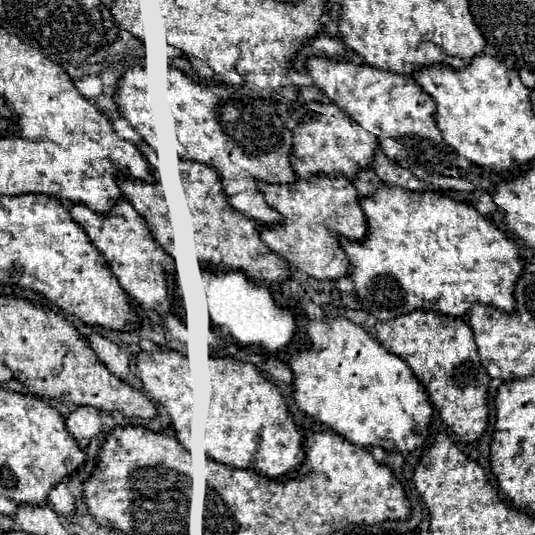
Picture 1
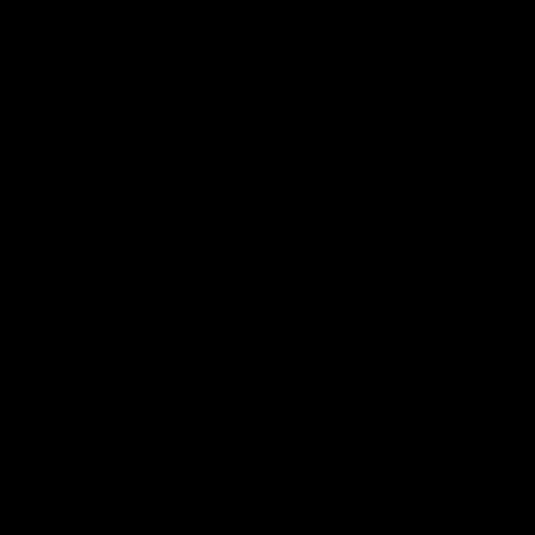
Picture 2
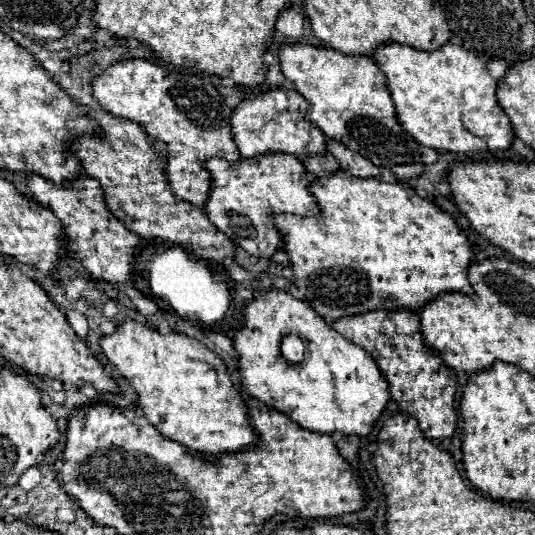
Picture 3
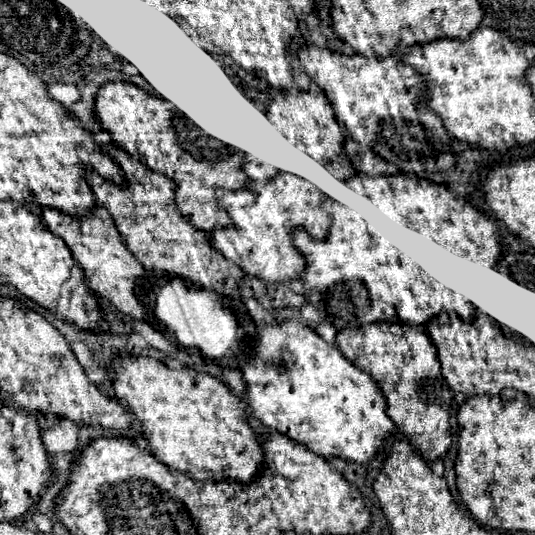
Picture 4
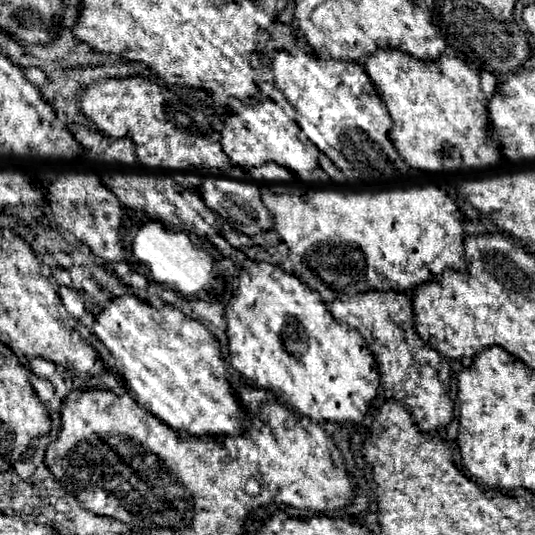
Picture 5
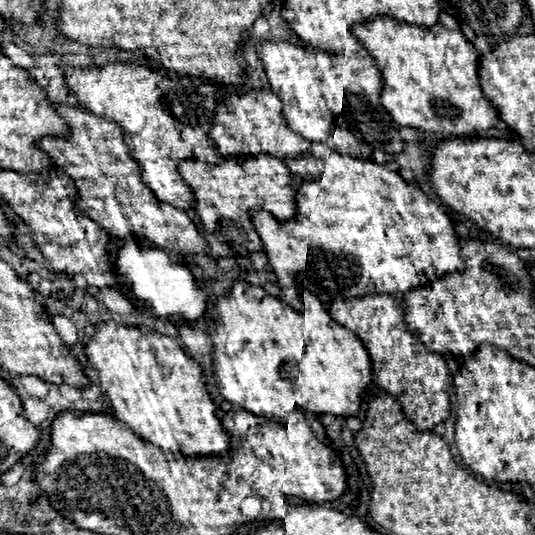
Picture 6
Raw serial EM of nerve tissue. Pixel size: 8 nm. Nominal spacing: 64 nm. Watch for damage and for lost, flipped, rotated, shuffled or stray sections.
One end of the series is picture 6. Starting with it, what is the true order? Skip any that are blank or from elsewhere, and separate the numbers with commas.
6, 5, 3, 4, 1

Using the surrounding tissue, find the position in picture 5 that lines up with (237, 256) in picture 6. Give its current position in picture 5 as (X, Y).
(238, 230)

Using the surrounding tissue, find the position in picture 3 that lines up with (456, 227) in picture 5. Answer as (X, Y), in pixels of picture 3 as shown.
(456, 250)

